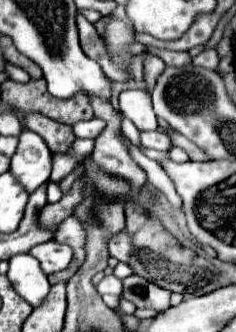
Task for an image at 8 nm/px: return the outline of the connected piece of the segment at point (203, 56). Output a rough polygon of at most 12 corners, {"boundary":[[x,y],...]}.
{"boundary":[[205,49],[193,59],[193,65],[217,69],[217,51]]}

